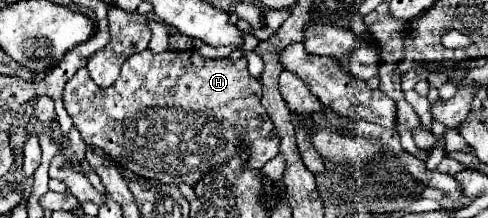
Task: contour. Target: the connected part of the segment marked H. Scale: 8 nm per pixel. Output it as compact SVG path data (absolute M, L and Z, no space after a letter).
M144 49L132 57L126 59L126 63L122 65L120 77L116 79L114 85L110 87L100 87L92 81L92 77L88 75L88 69L78 69L76 75L66 83L64 87L64 107L68 111L68 115L74 121L74 127L80 131L82 139L86 145L98 145L100 149L104 149L114 161L118 161L124 169L146 177L146 179L154 179L160 183L170 183L170 185L180 185L186 183L190 187L194 187L208 171L216 169L218 165L222 165L224 161L240 155L240 147L244 147L244 153L248 153L248 159L244 163L244 169L262 169L270 159L274 159L280 153L280 137L274 131L274 125L266 113L266 109L260 103L260 93L262 93L262 85L258 79L250 77L248 73L248 59L240 57L236 61L232 59L206 59L202 57L196 49L188 49L188 51L164 51L164 53L152 53L150 49Z

